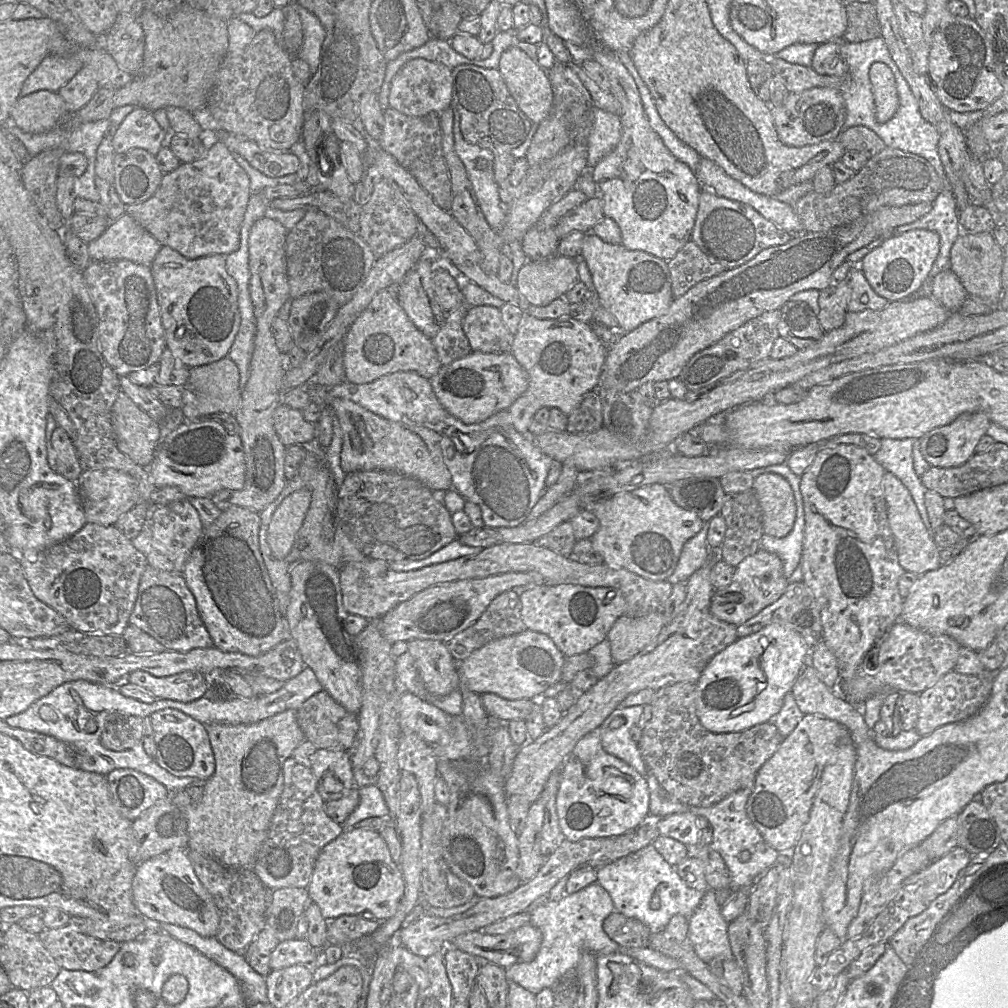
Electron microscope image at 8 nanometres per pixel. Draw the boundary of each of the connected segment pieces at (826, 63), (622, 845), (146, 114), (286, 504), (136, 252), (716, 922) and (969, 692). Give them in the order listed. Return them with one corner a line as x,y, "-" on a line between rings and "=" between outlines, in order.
843,38
832,40
819,44
816,48
811,67
820,75
834,77
845,77
849,73
849,66
843,52
840,42
=
648,814
636,827
625,834
605,838
604,845
586,865
599,868
652,844
659,836
658,823
662,819
661,816
=
135,108
112,130
112,147
115,154
141,148
155,156
163,147
166,133
155,120
152,112
=
300,489
287,496
273,512
266,539
277,559
284,559
290,553
310,502
310,491
=
126,212
111,221
106,230
87,244
91,260
126,259
151,266
161,245
=
706,889
705,893
689,917
688,940
696,954
705,963
715,957
733,959
728,938
728,925
721,915
715,891
=
955,670
946,673
919,694
920,710
914,730
923,737
942,725
974,716
989,699
993,683
994,676
988,670
976,675
961,674

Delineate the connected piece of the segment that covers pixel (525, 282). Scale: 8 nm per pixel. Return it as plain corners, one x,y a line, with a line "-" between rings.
555,254
542,260
527,260
518,272
516,288
530,306
546,306
564,297
578,281
577,259

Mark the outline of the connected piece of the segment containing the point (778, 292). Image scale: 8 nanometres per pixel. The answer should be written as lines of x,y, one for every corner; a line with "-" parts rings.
933,203
881,207
848,225
827,231
793,235
788,243
766,248
745,264
697,283
684,295
674,298
665,314
644,322
630,332
618,335
617,341
606,351
598,388
610,388
629,393
636,391
646,382
677,379
694,354
711,346
729,332
764,312
780,309
792,295
798,292
826,289
831,284
831,277
836,268
845,262
851,253
878,238
892,237
894,229
898,226
913,223
932,209

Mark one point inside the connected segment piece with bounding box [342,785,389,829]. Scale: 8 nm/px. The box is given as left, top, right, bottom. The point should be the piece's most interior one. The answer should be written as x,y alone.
371,804

